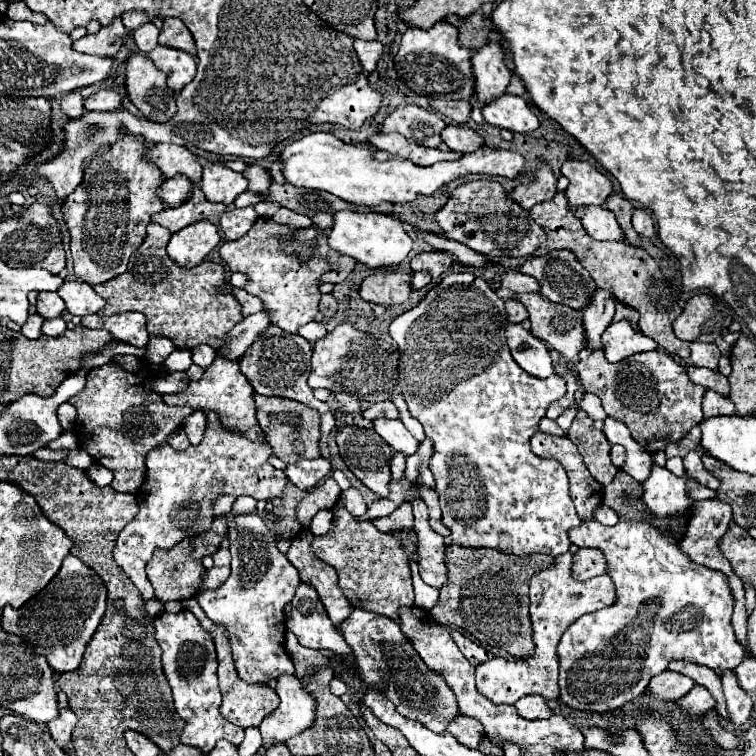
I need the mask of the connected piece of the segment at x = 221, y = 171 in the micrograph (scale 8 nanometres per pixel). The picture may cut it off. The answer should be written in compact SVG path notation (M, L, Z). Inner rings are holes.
M205 163L201 189L209 201L229 205L239 193L247 191L247 179L241 173L235 173L217 163Z

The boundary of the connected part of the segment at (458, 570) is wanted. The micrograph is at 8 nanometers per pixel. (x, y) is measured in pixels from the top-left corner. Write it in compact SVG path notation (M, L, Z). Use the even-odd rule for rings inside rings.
M447 545L445 547L445 565L447 565L447 583L441 587L439 603L431 609L431 615L437 623L453 625L469 635L473 635L479 643L501 647L509 655L521 659L535 651L533 645L533 629L529 619L529 579L537 571L543 571L551 567L553 557L551 555L511 555L501 553L495 549L471 549L471 547L459 547L459 545Z

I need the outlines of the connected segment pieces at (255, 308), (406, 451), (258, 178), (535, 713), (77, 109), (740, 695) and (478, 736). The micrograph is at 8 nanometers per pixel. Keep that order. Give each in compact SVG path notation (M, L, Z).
M233 289L237 301L243 305L243 315L251 315L251 313L259 313L263 311L263 301L255 295L249 295L245 289Z
M375 419L373 429L395 449L403 455L413 455L419 447L419 441L409 433L409 429L403 425L401 419Z
M249 165L243 175L249 179L249 191L255 191L255 193L267 193L269 191L269 185L271 185L271 177L269 173L259 167L259 165Z
M525 695L515 703L515 707L525 719L547 719L553 715L551 707L541 695Z
M73 91L73 93L67 93L61 97L61 111L71 117L71 119L77 119L83 115L83 97L79 91Z
M723 671L721 683L723 683L723 693L727 699L727 713L731 721L737 725L743 725L751 715L753 699L743 691L743 687L739 687L739 681L735 679L733 671Z
M455 715L455 719L451 719L451 723L447 725L447 731L467 747L477 747L485 737L483 725L477 719L471 719L467 715Z

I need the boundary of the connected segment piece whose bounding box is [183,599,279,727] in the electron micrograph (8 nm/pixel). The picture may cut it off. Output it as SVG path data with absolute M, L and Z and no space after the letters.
M195 599L183 601L183 605L199 619L199 623L201 623L201 625L213 635L213 639L215 639L217 659L219 659L219 689L221 689L221 695L223 695L223 703L221 703L221 713L223 713L223 717L229 719L229 721L235 723L235 725L241 725L241 727L259 725L265 715L269 715L273 709L277 709L277 705L279 705L277 693L275 693L269 685L263 685L263 683L243 683L243 679L239 679L239 673L235 671L235 661L233 661L233 655L231 655L229 639L227 639L227 629L225 629L225 627L219 627L217 623L211 623L211 621L207 619L207 615L203 613L203 609L197 605Z

